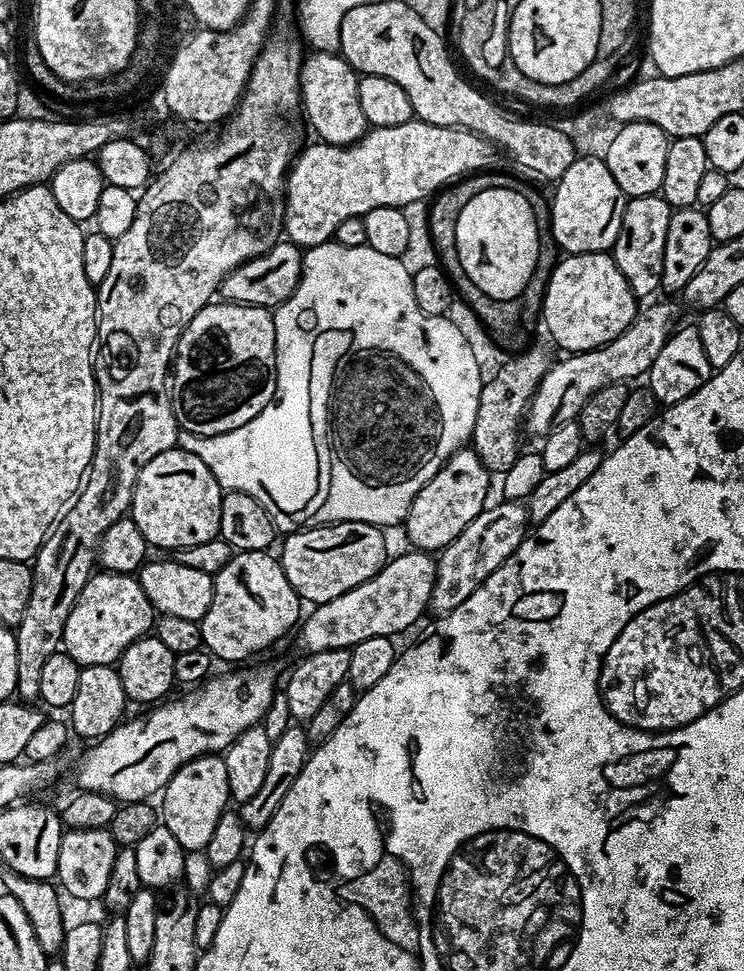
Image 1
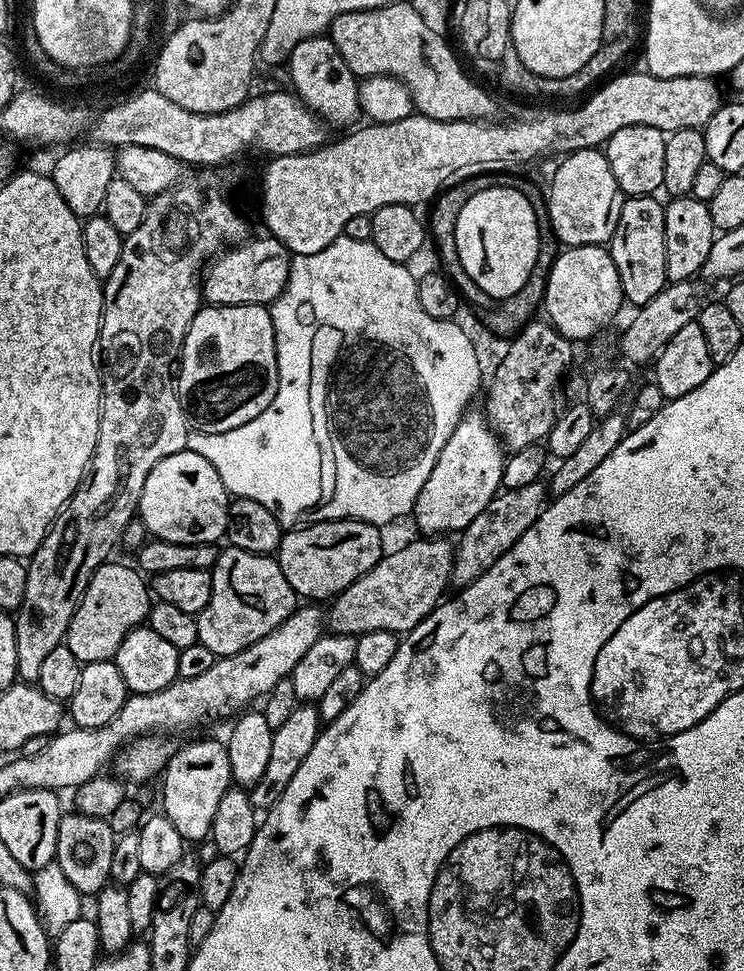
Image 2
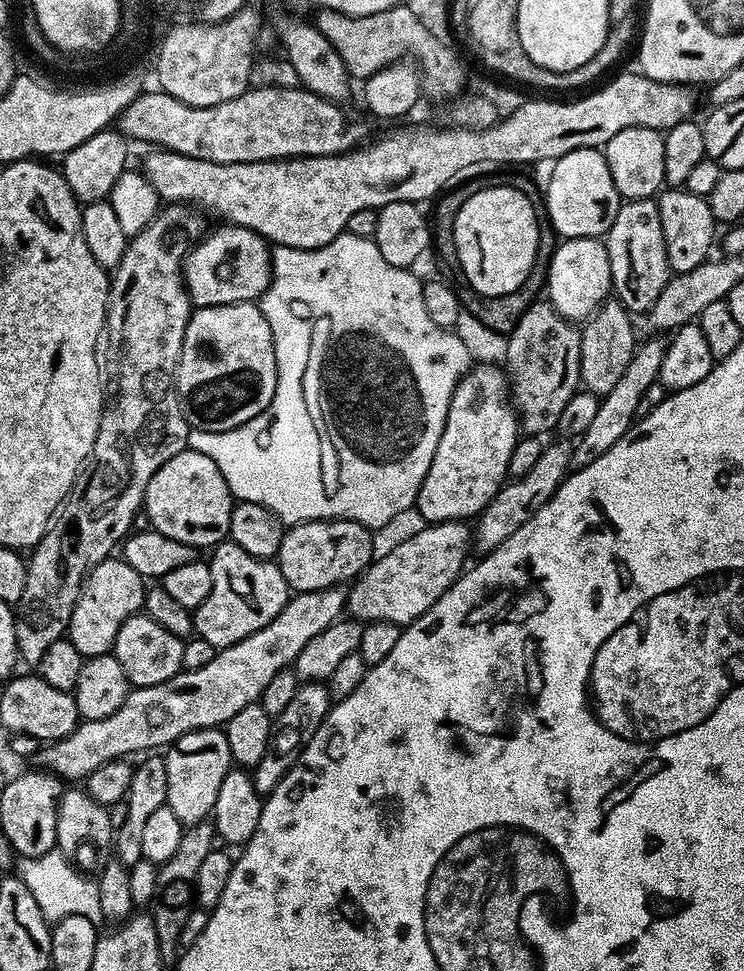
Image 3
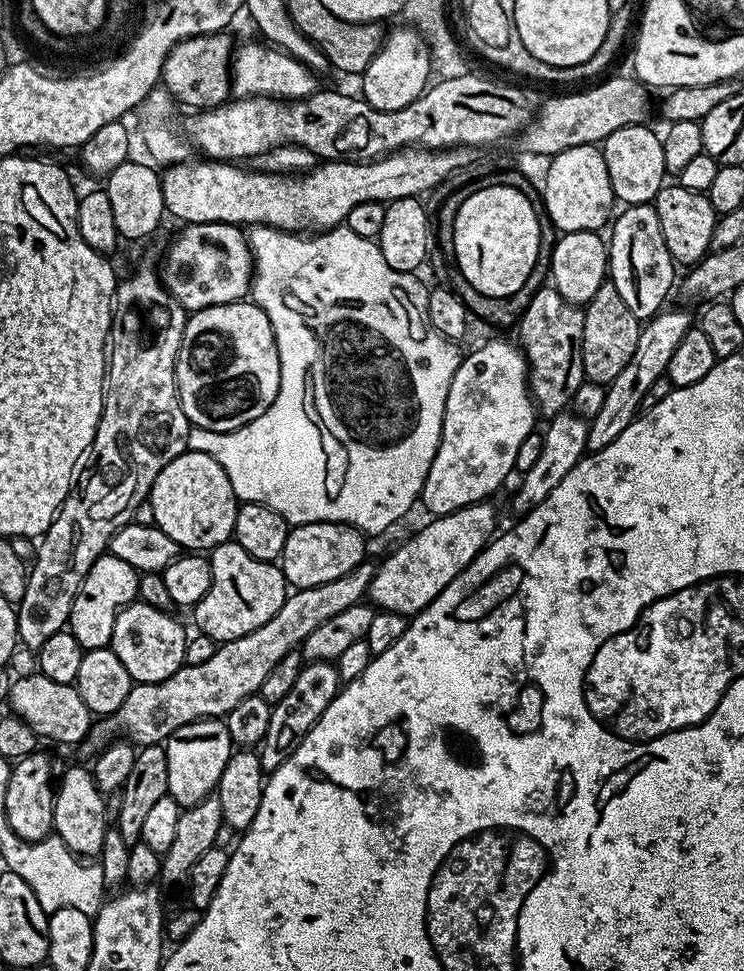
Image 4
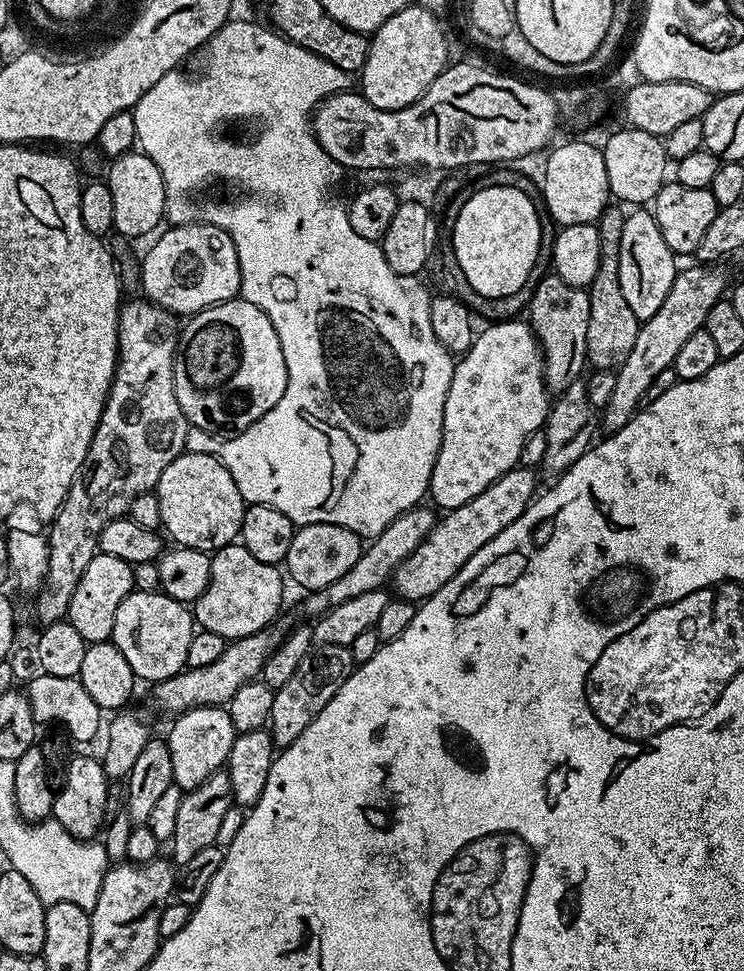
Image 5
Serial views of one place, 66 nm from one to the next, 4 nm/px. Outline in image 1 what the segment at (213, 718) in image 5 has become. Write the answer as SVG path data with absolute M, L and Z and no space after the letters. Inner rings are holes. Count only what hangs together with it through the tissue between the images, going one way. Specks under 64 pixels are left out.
M223 755L199 756L186 762L186 766L178 769L174 778L170 778L164 787L162 799L164 801L158 804L162 827L170 830L174 838L178 838L185 853L207 849L210 838L214 835L214 826L218 826L218 818L222 818L230 804Z

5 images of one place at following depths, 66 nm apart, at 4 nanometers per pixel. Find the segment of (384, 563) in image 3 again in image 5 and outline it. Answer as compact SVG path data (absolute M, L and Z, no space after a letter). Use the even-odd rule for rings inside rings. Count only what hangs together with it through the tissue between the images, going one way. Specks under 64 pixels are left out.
M517 466L498 478L498 482L486 486L478 498L470 498L466 506L447 509L437 519L436 525L418 546L418 550L414 550L410 558L396 567L390 581L391 587L396 587L395 595L402 600L423 602L442 590L442 586L446 586L446 582L450 582L450 578L454 578L454 574L458 574L458 570L462 570L462 566L466 566L466 562L470 562L470 558L474 558L474 554L478 554L478 550L490 542L490 538L506 530L510 522L514 522L528 509L538 492L536 480L536 468Z

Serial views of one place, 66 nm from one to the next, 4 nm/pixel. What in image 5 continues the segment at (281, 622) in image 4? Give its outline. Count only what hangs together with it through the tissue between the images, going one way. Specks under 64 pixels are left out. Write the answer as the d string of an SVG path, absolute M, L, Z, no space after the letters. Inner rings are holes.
M424 507L411 508L398 518L394 518L394 522L390 522L390 526L386 526L386 530L382 530L382 534L375 536L369 543L372 545L369 548L367 545L361 551L358 562L354 562L354 566L350 566L350 570L346 570L346 574L342 574L342 578L338 578L338 582L330 582L330 586L305 595L308 596L304 600L305 614L316 618L327 612L329 608L338 606L342 602L350 602L350 598L358 598L358 594L368 594L370 590L384 588L391 581L396 567L406 558L410 558L410 554L414 554L414 550L418 550L418 546L436 525L437 513L431 507L428 507L429 509ZM269 626L241 640L225 643L221 656L210 662L210 666L185 667L177 676L159 681L152 692L157 706L164 712L172 712L171 714L188 712L191 708L226 706L230 698L234 698L234 694L242 690L242 686L246 686L263 673L269 654L280 645L282 639L281 633L276 633L274 629L275 627Z

